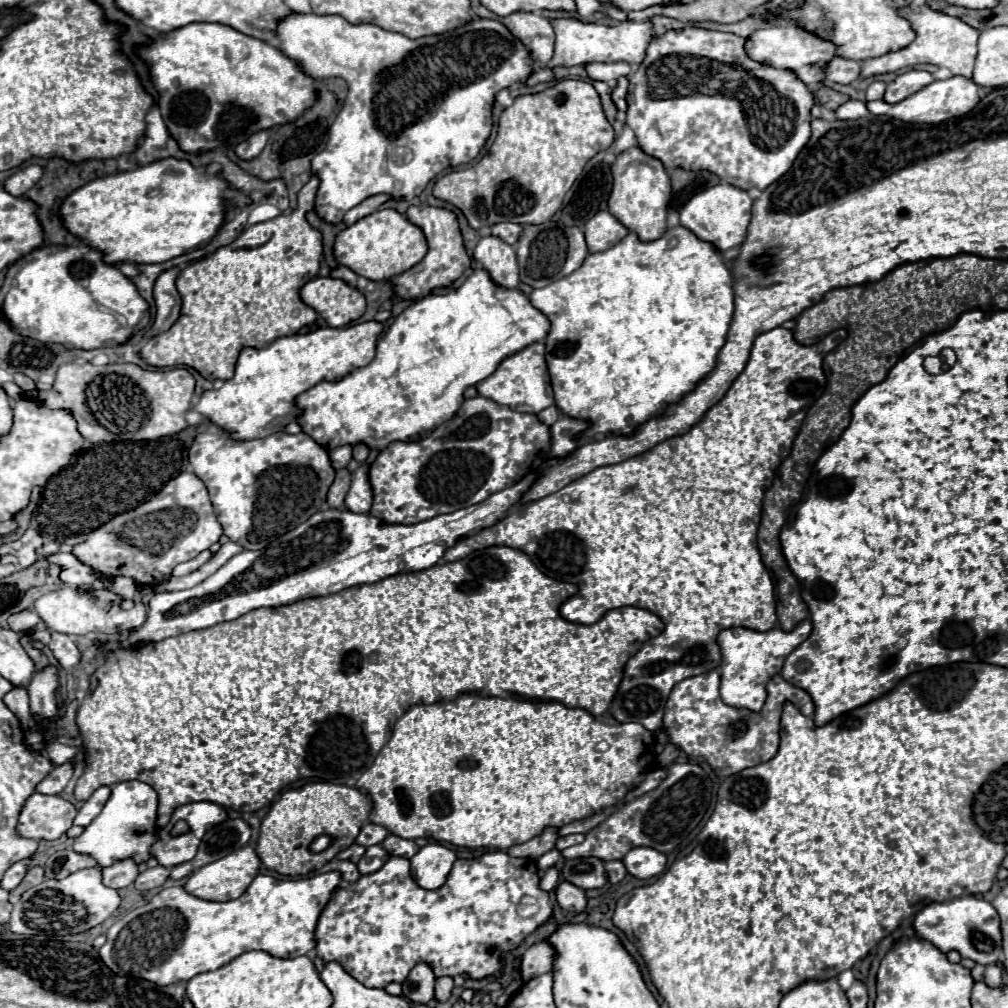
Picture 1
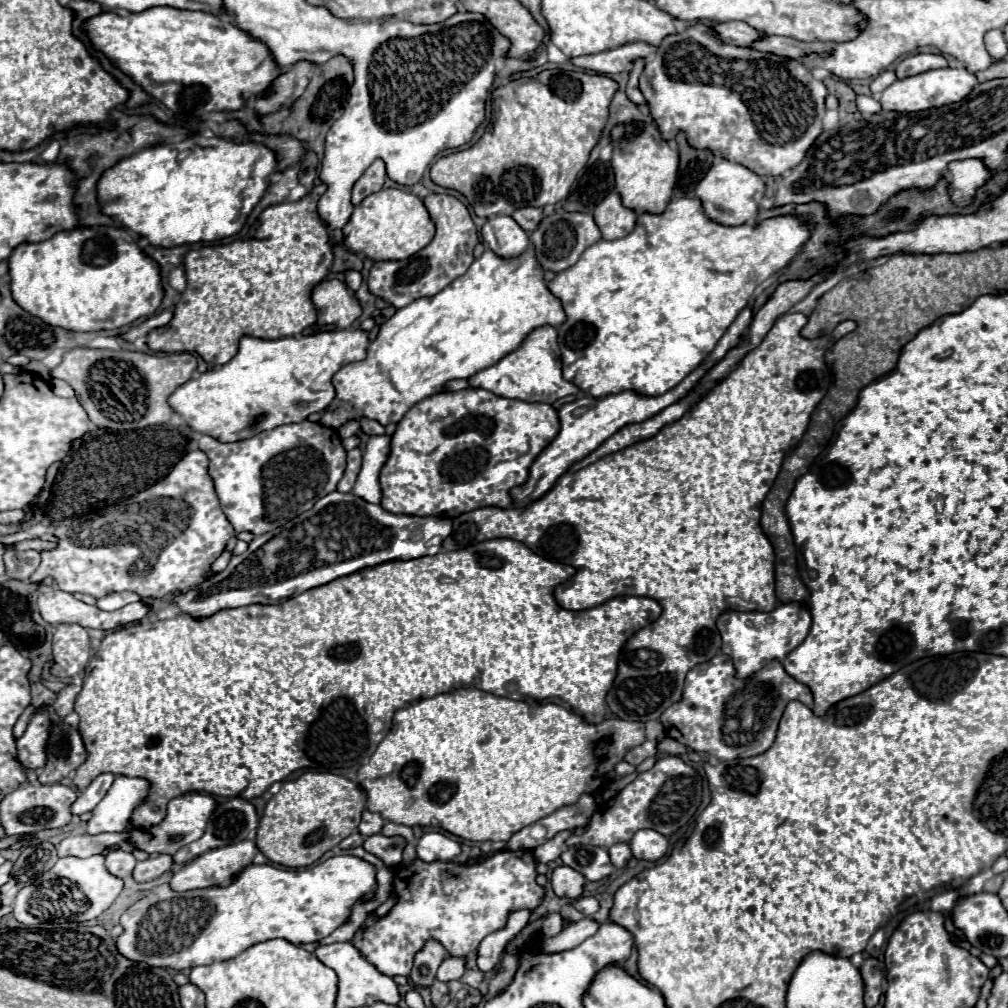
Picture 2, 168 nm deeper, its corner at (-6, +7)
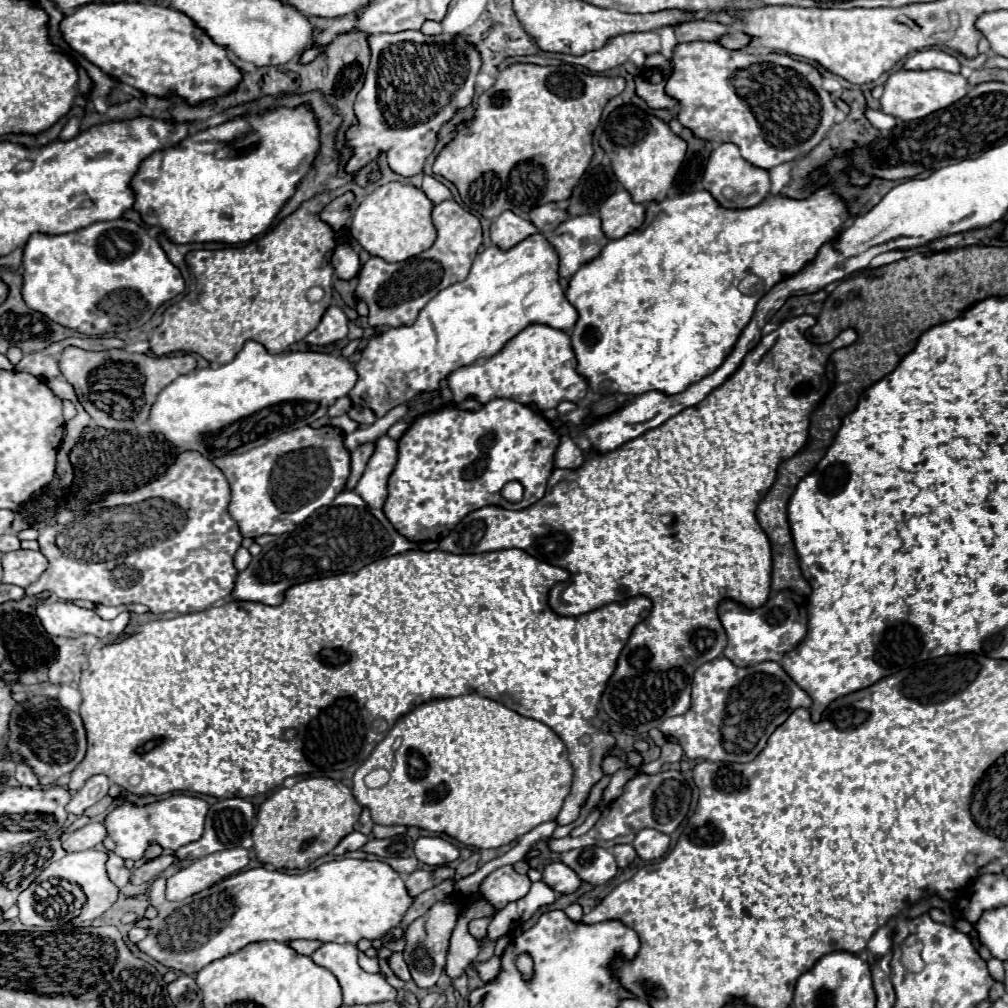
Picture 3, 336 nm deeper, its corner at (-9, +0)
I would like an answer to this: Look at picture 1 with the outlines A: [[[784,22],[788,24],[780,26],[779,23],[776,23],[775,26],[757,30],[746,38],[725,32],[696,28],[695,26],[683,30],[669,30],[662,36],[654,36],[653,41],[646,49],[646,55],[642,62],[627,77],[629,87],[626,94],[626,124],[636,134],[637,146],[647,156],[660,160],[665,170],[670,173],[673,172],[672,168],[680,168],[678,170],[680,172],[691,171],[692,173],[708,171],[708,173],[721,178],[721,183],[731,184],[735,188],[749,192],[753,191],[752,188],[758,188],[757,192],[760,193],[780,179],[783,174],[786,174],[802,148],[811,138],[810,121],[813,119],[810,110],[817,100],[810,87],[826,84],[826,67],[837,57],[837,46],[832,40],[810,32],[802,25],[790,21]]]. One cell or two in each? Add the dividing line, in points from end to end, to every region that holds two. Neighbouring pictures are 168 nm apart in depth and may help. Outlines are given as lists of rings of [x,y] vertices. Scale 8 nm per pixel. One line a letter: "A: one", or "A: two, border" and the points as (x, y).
A: two, border (746, 38), (745, 49), (751, 59), (771, 67), (790, 70), (809, 88)

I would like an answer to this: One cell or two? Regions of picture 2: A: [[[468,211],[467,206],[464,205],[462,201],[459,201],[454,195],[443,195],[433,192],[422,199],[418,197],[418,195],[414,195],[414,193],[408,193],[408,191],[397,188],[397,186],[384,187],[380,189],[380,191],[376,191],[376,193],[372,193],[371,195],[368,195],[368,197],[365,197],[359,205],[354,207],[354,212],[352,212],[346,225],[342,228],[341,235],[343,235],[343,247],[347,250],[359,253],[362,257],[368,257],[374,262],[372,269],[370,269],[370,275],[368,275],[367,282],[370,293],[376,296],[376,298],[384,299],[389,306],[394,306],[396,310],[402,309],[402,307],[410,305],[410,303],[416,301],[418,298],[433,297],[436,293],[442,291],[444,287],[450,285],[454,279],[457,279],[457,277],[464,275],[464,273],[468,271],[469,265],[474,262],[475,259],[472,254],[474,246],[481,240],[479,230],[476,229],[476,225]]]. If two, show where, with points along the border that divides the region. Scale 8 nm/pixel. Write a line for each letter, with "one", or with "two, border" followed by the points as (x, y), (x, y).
A: two, border (423, 199), (425, 209), (434, 224), (433, 237), (406, 258), (374, 262)

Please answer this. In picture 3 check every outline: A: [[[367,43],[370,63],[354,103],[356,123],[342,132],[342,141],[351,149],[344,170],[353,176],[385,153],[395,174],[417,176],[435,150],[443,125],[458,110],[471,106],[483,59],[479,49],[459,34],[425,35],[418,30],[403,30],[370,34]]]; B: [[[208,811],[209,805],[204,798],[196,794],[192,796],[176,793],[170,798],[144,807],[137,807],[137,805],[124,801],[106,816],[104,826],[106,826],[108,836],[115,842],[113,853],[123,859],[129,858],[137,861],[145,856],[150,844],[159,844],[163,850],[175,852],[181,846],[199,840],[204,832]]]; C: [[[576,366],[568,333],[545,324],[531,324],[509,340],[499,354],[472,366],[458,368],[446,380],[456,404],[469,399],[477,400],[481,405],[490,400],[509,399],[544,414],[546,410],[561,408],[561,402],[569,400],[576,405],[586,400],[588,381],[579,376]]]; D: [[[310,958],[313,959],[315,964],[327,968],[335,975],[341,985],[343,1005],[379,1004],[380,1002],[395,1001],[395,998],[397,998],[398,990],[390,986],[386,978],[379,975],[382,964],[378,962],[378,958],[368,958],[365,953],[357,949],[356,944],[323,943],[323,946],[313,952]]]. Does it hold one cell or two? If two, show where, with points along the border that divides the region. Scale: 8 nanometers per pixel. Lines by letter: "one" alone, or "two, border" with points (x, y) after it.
A: one
B: one
C: one
D: two, border (360, 951), (357, 954), (358, 963), (367, 971), (378, 973)

